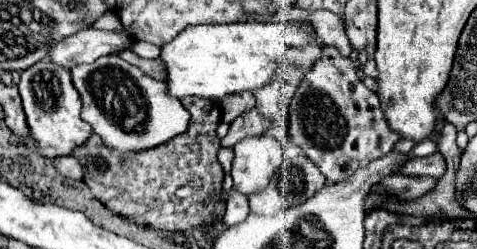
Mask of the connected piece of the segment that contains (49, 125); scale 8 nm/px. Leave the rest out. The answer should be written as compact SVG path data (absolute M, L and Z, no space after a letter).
M40 60L38 64L20 74L18 90L22 96L30 134L36 140L42 156L52 160L72 154L76 146L88 140L92 128L80 118L82 98L78 96L78 90L72 84L72 74L66 72L66 68L58 68L58 64L54 64L52 60Z

